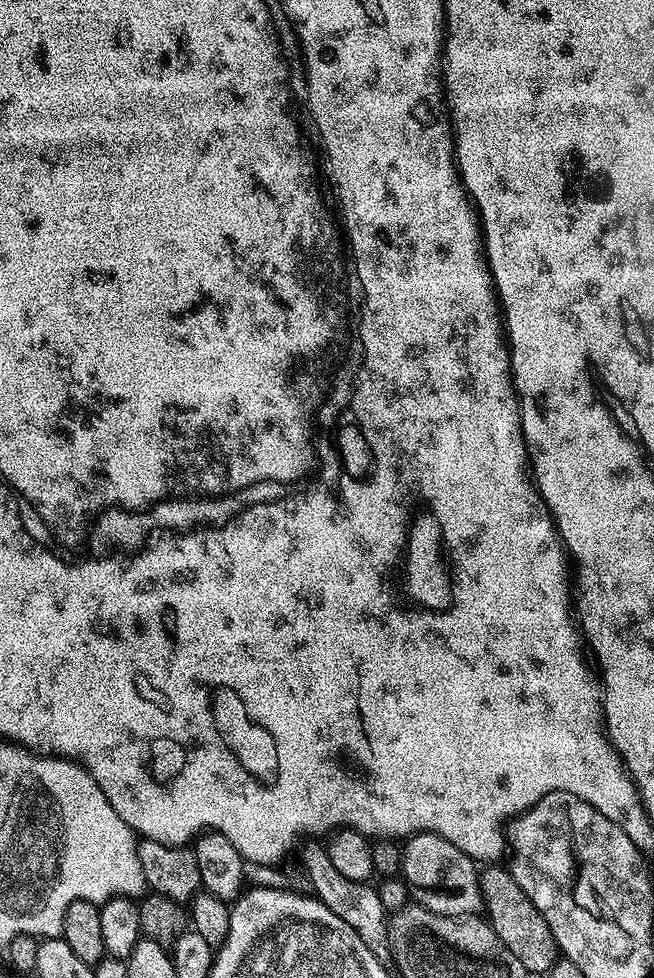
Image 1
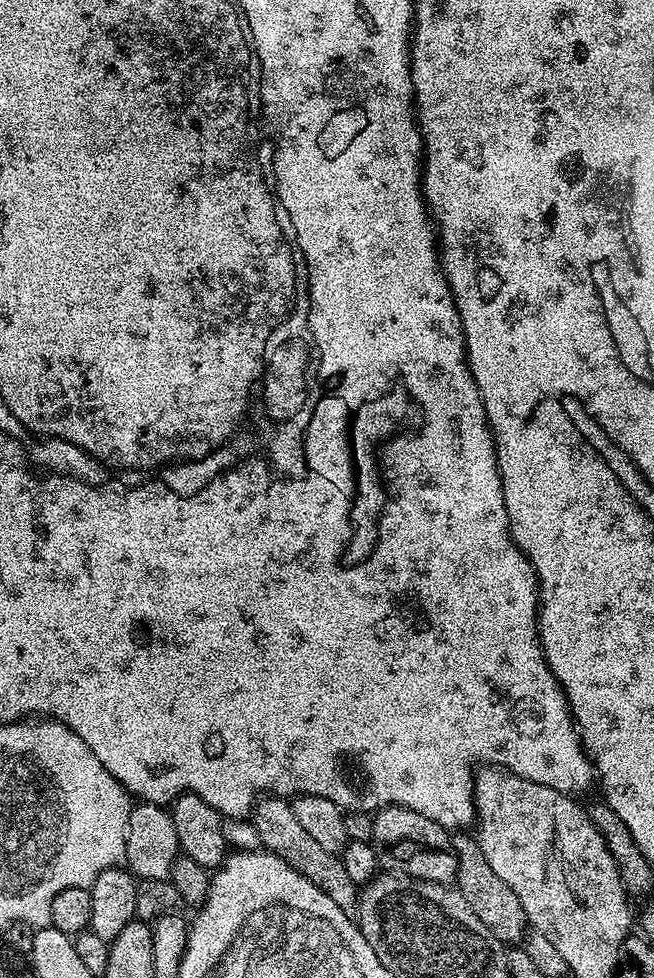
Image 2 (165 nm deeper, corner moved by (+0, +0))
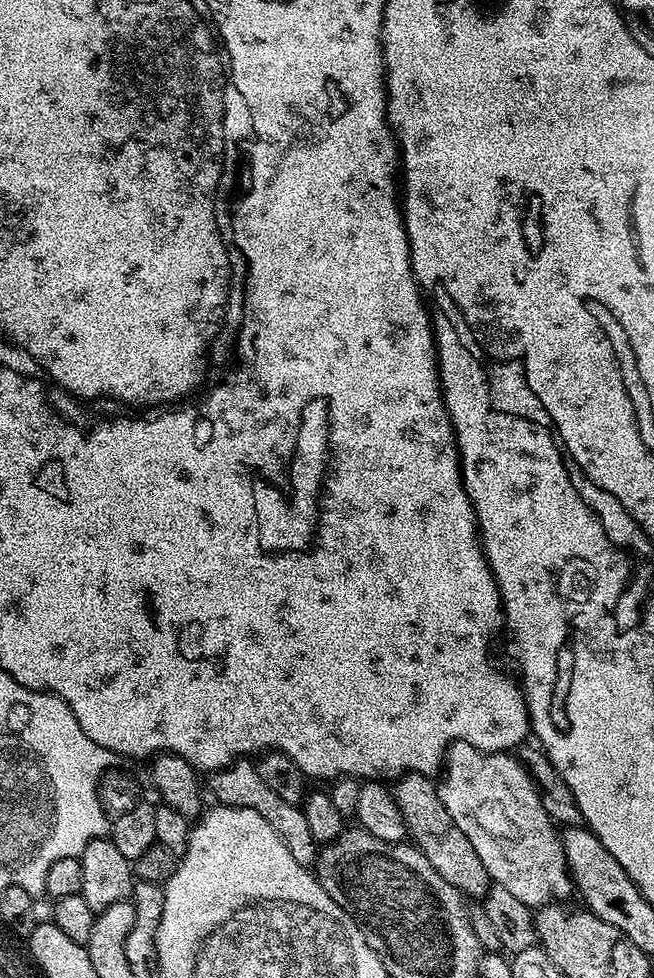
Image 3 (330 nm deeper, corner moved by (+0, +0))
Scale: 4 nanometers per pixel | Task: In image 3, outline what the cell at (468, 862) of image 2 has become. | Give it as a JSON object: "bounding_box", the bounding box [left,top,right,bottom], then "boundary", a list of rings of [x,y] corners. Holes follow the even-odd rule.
{"bounding_box":[392,772,490,897],"boundary":[[[405,772],[395,781],[392,797],[396,799],[396,805],[404,819],[407,839],[419,848],[426,862],[430,862],[430,866],[434,866],[434,870],[438,870],[438,874],[442,874],[442,878],[450,882],[450,886],[460,891],[461,896],[484,897],[490,887],[486,866],[482,866],[482,858],[478,858],[474,846],[470,846],[470,838],[466,838],[466,834],[458,830],[454,818],[450,818],[433,777]]]}

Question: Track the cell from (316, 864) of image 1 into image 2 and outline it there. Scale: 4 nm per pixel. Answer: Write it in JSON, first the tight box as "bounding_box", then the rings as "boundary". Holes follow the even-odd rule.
{"bounding_box":[251,794,358,914],"boundary":[[[271,794],[265,795],[251,813],[251,820],[256,827],[257,838],[264,843],[261,845],[267,851],[275,852],[290,866],[294,866],[294,870],[310,878],[310,882],[314,882],[314,886],[318,886],[318,890],[322,890],[322,894],[326,894],[326,898],[330,898],[330,902],[334,902],[342,911],[349,914],[357,911],[358,886],[350,882],[350,874],[346,874],[346,866],[342,866],[337,853],[322,850],[322,846],[318,846],[318,841],[310,838],[308,831],[298,823],[298,818],[287,799]]]}

